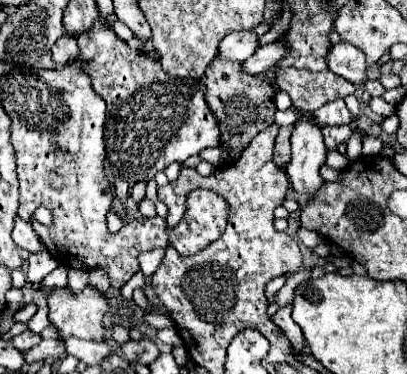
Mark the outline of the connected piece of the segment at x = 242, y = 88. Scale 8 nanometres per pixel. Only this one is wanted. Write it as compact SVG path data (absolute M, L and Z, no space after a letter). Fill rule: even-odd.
M214 58L206 68L204 86L204 98L218 120L220 148L224 152L248 148L248 144L258 136L258 132L272 124L276 112L274 88L262 76L244 74L238 62L222 62L220 58Z

